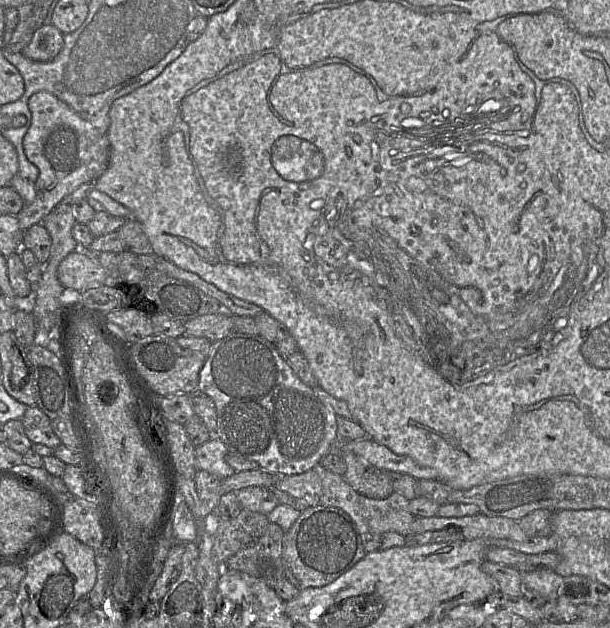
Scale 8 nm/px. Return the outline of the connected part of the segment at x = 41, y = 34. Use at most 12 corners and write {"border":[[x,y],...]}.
{"border":[[52,24],[35,31],[22,54],[50,62],[60,54],[64,35]]}

